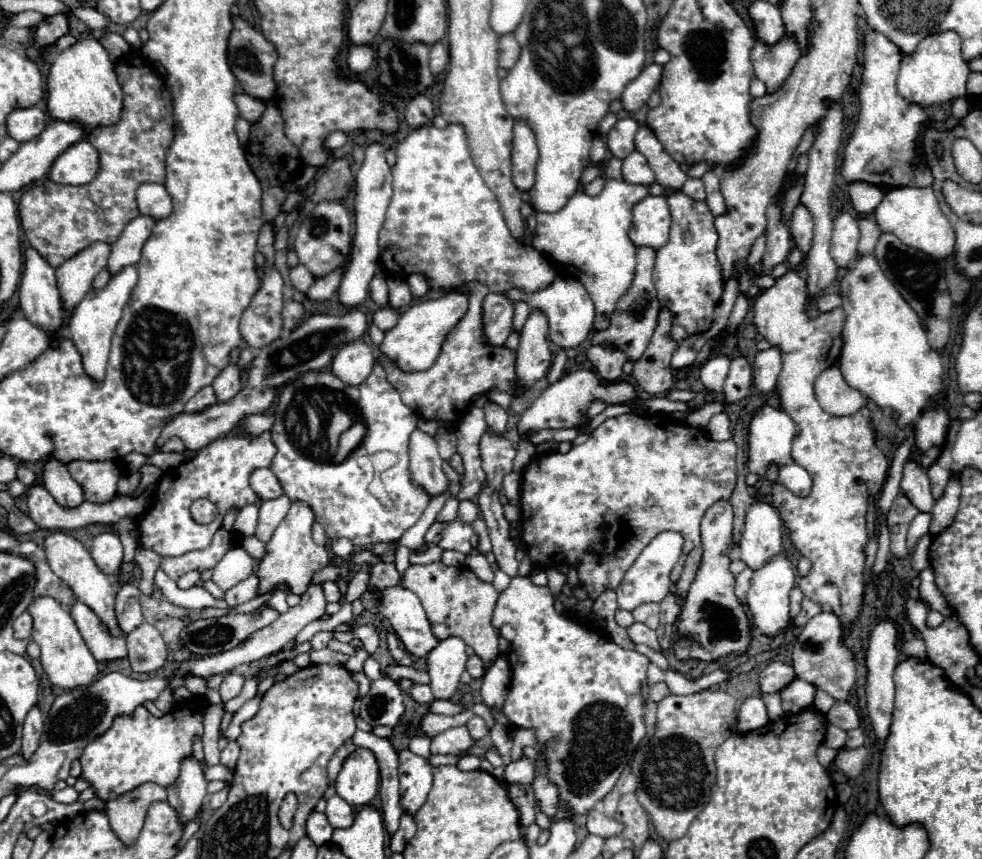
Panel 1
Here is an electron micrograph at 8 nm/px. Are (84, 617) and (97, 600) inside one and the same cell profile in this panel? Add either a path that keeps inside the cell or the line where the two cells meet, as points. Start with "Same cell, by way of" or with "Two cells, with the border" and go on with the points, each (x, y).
Two cells, with the border (75, 599), (81, 600), (86, 606), (89, 606), (102, 621), (102, 624), (108, 628), (108, 632), (112, 636), (125, 637)

